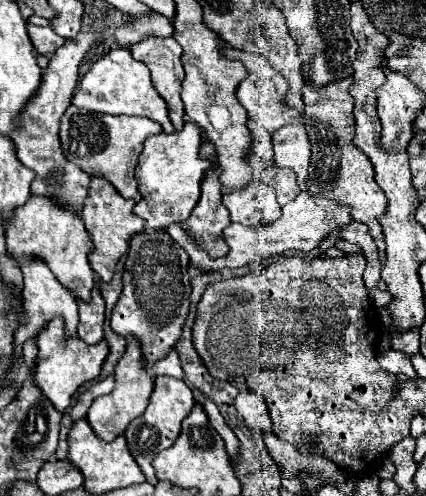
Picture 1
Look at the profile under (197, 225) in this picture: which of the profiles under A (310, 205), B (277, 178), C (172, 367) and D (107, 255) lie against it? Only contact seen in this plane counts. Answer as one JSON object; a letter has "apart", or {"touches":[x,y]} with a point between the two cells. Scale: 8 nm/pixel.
{"A":{"touches":[205,250]},"B":"apart","C":"apart","D":"apart"}

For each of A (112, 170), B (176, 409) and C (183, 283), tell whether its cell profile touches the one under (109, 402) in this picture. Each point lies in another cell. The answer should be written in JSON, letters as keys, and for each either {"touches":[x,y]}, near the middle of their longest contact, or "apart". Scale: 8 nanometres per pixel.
{"A":"apart","B":{"touches":[145,408]},"C":{"touches":[140,349]}}

